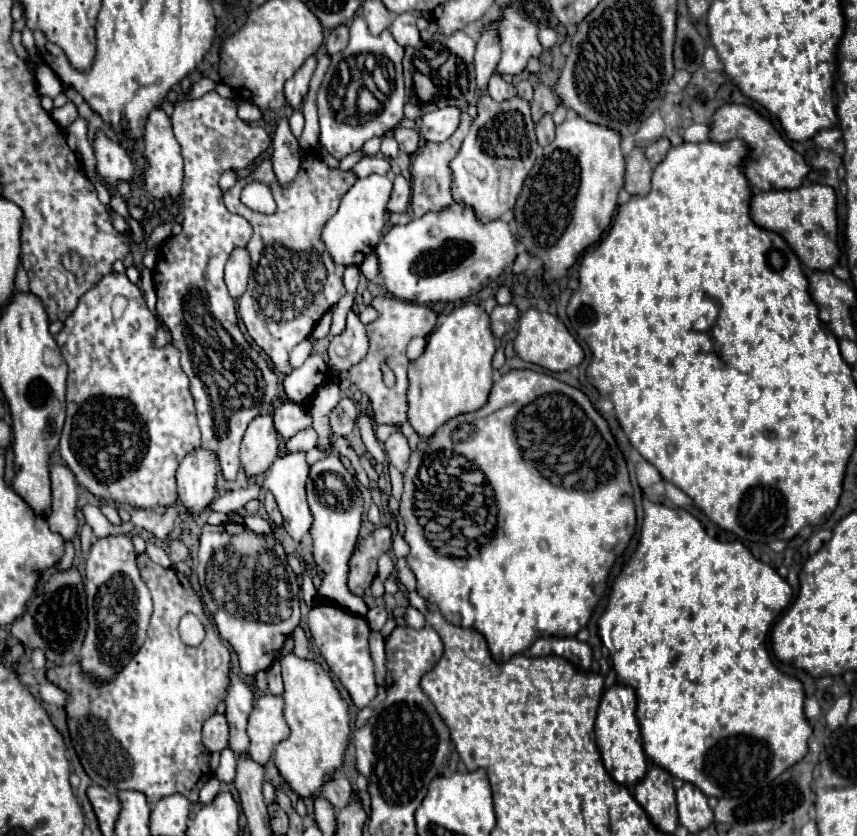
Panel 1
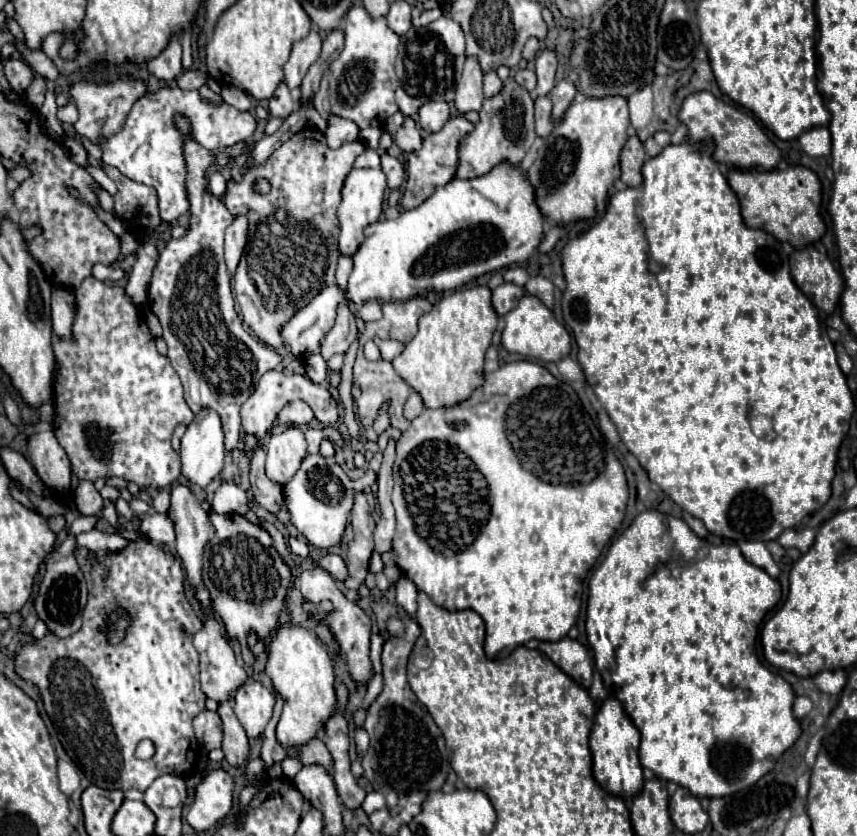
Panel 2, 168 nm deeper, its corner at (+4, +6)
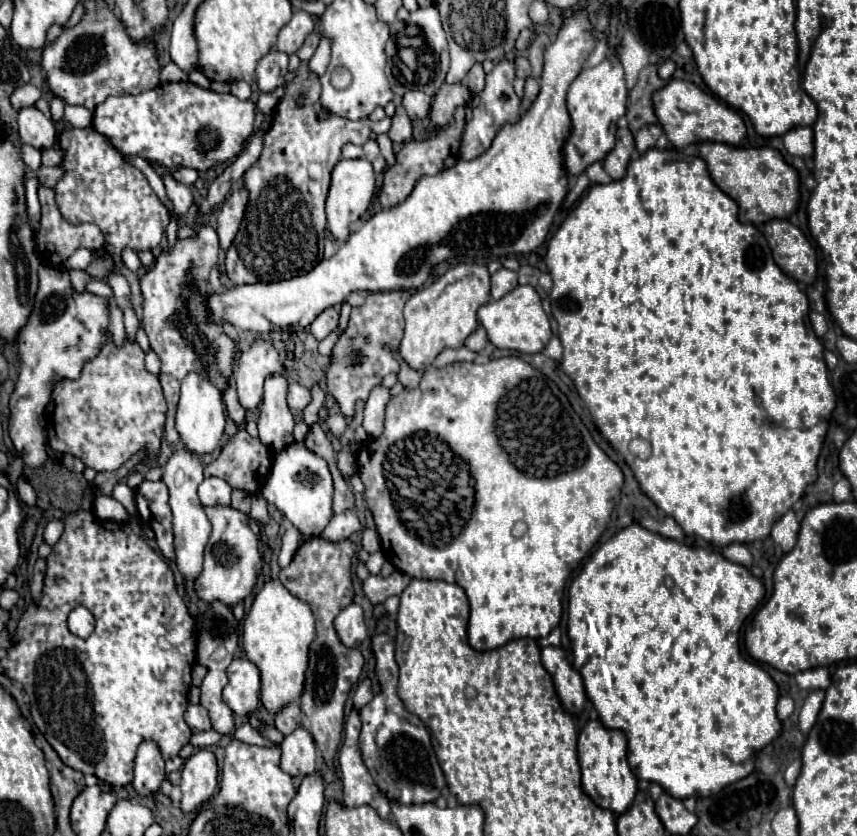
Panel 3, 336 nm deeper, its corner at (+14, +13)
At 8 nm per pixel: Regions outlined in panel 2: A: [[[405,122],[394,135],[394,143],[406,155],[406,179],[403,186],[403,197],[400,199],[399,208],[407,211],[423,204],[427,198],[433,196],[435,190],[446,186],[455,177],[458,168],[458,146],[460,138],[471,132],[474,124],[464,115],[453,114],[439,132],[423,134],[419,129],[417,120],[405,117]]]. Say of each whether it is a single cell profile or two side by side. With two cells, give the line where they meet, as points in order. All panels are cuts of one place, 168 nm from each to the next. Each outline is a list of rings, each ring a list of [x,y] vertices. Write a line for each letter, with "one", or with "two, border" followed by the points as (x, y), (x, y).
A: two, border (424, 136), (418, 149), (411, 150), (405, 154)

